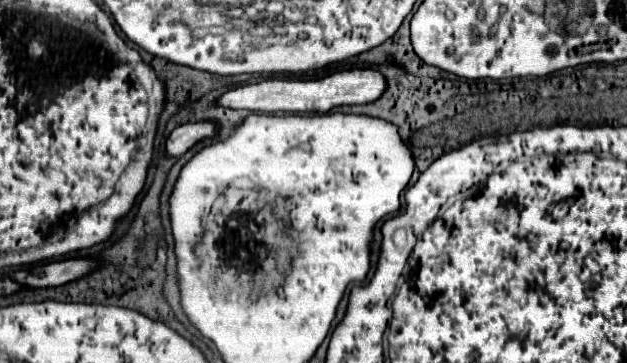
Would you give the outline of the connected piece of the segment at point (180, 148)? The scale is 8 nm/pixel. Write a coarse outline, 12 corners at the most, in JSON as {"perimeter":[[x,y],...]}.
{"perimeter":[[213,120],[177,126],[167,140],[167,154],[177,158],[199,140],[213,138]]}

